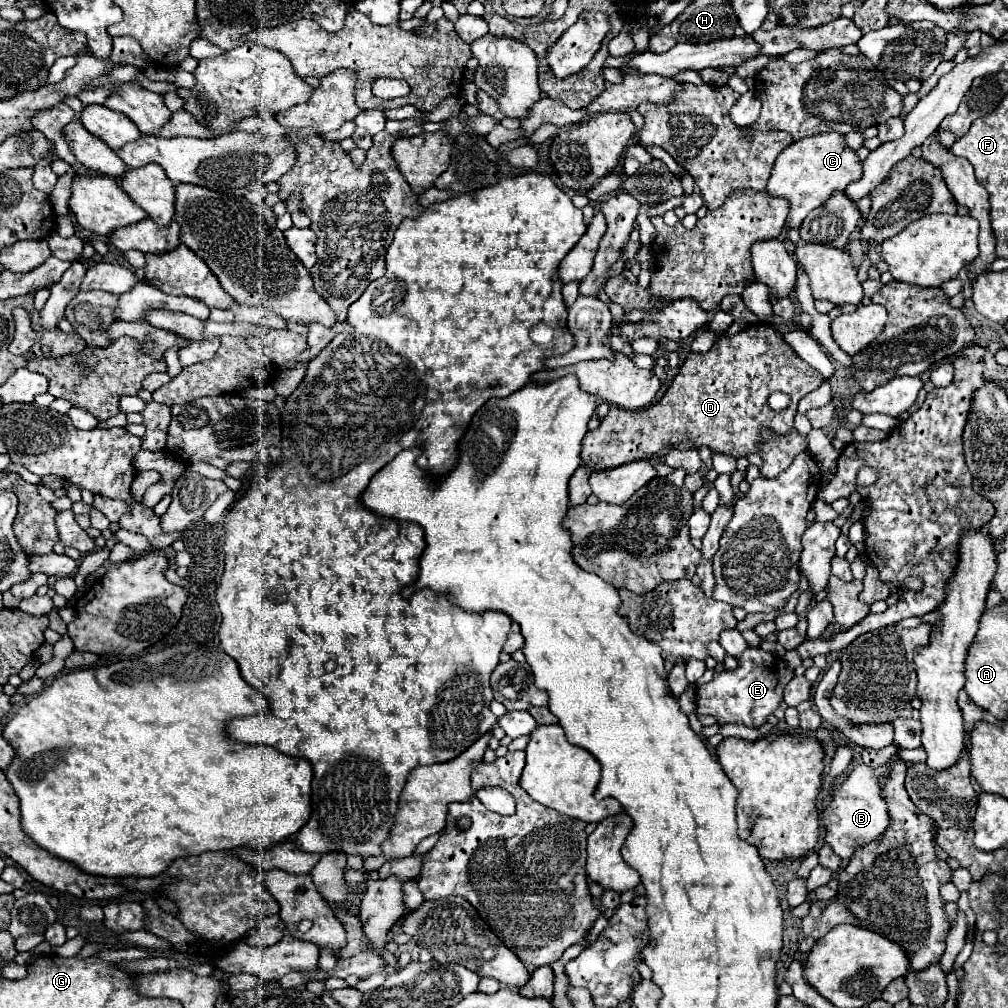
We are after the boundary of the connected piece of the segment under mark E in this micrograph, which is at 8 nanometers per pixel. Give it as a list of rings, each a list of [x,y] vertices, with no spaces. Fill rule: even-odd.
[[[758,647],[746,649],[738,657],[738,667],[734,671],[722,671],[714,675],[710,683],[698,687],[696,711],[702,715],[712,715],[718,725],[742,723],[746,727],[758,729],[766,723],[766,717],[778,709],[782,701],[782,691],[792,677],[792,669],[788,669],[782,659],[776,659],[774,655]]]

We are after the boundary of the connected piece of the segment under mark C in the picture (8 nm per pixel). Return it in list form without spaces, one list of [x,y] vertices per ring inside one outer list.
[[[822,133],[794,141],[778,155],[766,191],[770,195],[786,197],[790,201],[788,225],[798,229],[812,209],[820,207],[834,191],[842,191],[850,181],[858,181],[862,173],[862,161],[856,151],[846,145],[844,135]]]

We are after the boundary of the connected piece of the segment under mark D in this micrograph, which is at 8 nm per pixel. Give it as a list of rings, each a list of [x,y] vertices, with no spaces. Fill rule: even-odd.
[[[754,323],[746,327],[744,331],[732,335],[732,337],[720,337],[716,345],[708,353],[690,353],[680,367],[680,371],[674,375],[672,385],[668,391],[662,395],[662,399],[650,407],[638,409],[638,411],[624,411],[620,407],[610,407],[608,415],[600,421],[600,427],[594,431],[588,431],[584,437],[584,447],[582,447],[582,461],[590,465],[592,469],[610,469],[618,467],[628,461],[636,459],[652,459],[652,457],[662,457],[670,447],[700,447],[706,445],[712,451],[722,451],[732,457],[744,457],[748,453],[758,453],[762,457],[762,469],[760,473],[766,479],[778,477],[782,471],[790,467],[794,461],[794,455],[798,451],[804,451],[808,447],[806,437],[800,437],[794,431],[794,415],[796,415],[796,405],[798,401],[820,387],[824,377],[810,367],[806,361],[802,361],[792,347],[782,339],[782,335],[768,323]],[[784,389],[790,395],[790,407],[784,411],[772,411],[768,407],[768,395],[774,391]],[[760,427],[772,427],[780,437],[760,443],[758,441],[758,431]]]

